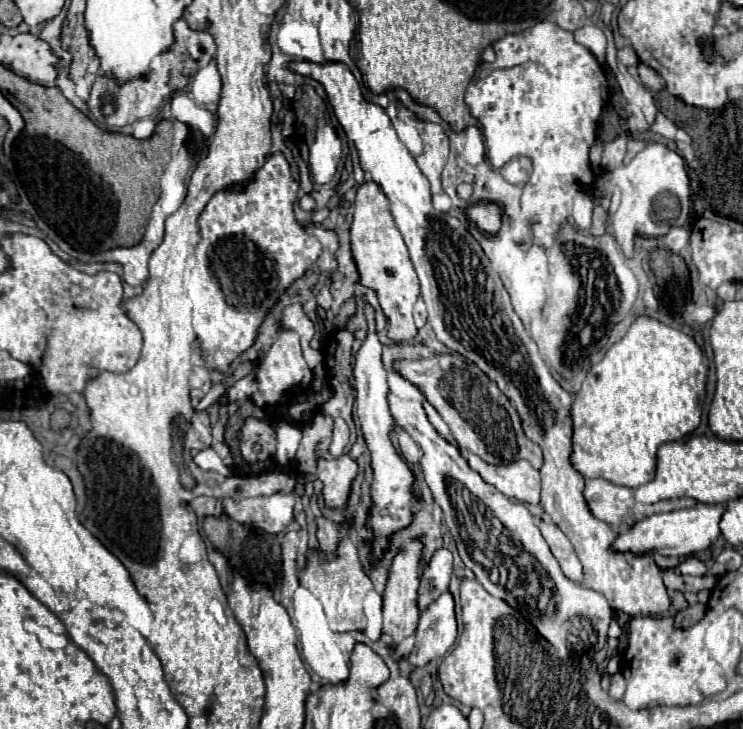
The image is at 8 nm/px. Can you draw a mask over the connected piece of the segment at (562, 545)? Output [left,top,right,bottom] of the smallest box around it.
[540,522,584,582]

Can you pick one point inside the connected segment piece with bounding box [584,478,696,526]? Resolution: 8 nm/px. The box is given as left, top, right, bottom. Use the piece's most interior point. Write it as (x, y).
(612, 504)

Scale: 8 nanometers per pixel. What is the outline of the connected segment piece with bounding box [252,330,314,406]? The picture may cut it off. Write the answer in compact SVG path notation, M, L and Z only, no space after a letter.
M292 330L280 332L280 336L274 340L266 356L260 360L258 370L256 370L256 380L258 380L258 392L252 394L252 402L256 406L266 406L266 404L278 404L282 400L282 394L290 390L292 386L310 386L314 380L312 370L308 368L302 350L300 350L300 338Z

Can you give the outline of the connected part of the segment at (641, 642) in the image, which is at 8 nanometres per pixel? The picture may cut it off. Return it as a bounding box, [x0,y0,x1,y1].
[622,618,726,710]

